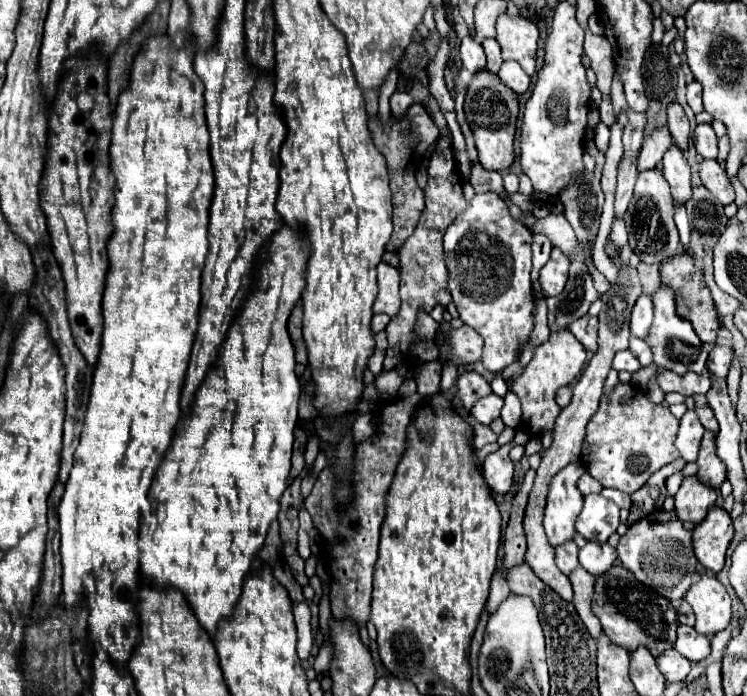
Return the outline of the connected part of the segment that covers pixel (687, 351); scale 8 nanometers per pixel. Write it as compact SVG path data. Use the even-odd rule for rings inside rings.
M661 286L653 294L653 302L655 302L655 320L651 324L651 332L649 332L645 342L653 350L655 364L659 366L659 370L671 370L671 372L675 372L679 376L683 376L687 372L701 374L705 370L705 364L707 364L707 352L703 350L703 342L697 338L691 324L677 316L673 292L667 286Z

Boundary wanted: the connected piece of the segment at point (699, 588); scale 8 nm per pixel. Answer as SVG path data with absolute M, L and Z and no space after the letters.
M701 574L689 594L685 594L685 600L695 612L695 630L707 638L723 630L731 620L731 598L715 576Z

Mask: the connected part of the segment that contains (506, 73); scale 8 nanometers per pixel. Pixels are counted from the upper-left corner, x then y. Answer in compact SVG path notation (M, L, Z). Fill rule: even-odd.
M513 60L503 62L503 66L501 66L501 70L499 70L499 78L501 78L503 84L509 86L515 94L523 94L523 92L529 88L529 84L531 84L531 78L529 78L529 76L521 70L521 66L519 66L517 62L513 62Z

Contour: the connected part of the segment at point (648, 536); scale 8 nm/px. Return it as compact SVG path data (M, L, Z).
M657 510L643 520L635 522L625 536L621 536L617 546L619 560L623 566L635 574L637 580L641 580L645 586L653 588L661 596L669 600L679 600L687 592L687 588L693 584L697 558L691 548L691 532L683 530L681 522L677 520L675 512L663 512Z

